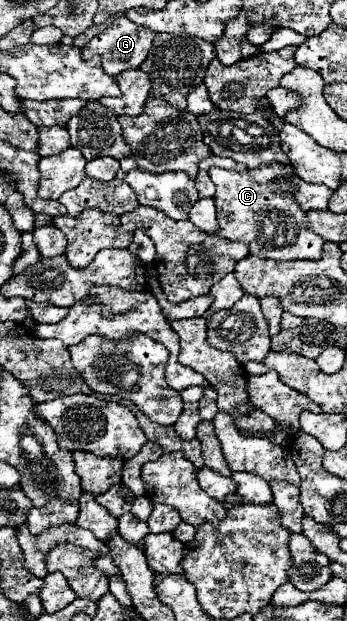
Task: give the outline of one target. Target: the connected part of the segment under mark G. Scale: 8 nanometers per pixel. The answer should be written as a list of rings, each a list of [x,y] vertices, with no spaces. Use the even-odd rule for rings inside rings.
[[[120,17],[100,35],[90,39],[84,45],[82,55],[84,59],[100,55],[104,73],[116,77],[122,71],[138,69],[144,63],[148,51],[152,49],[154,35],[154,31]]]

